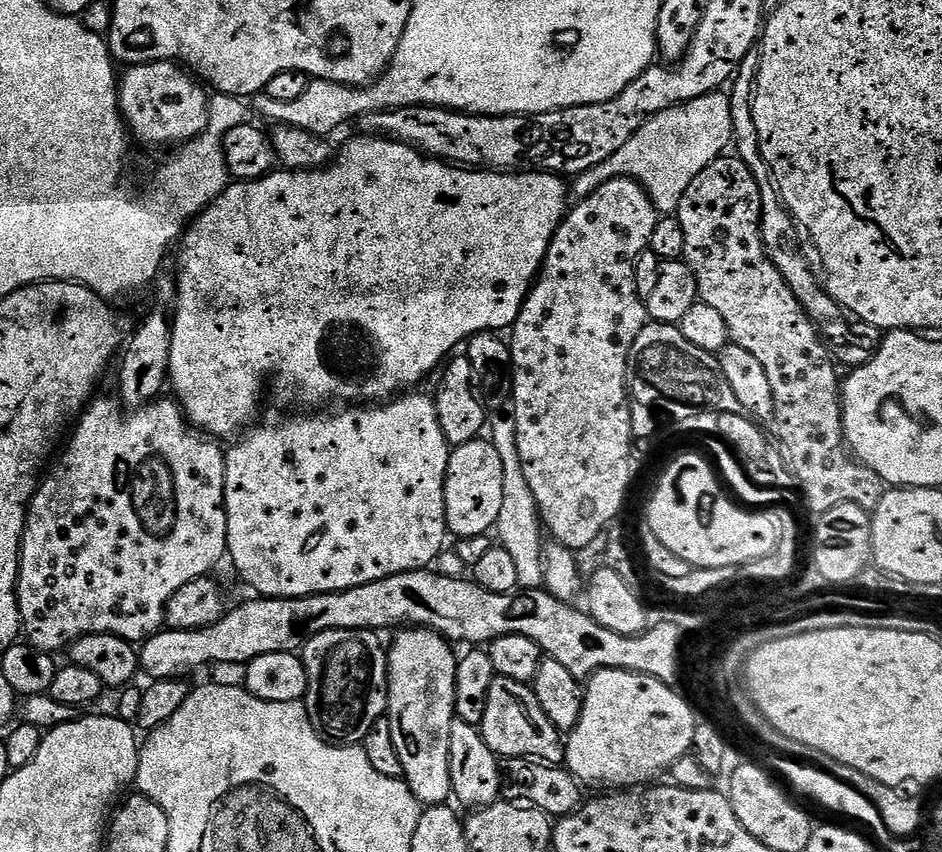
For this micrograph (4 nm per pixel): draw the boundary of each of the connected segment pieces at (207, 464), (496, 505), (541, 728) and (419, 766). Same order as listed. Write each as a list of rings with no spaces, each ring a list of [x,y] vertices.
[[[157,398],[143,408],[127,414],[115,399],[93,399],[79,413],[68,449],[61,454],[60,461],[52,469],[47,469],[36,493],[32,495],[28,504],[28,517],[24,523],[24,537],[20,543],[20,577],[16,579],[16,597],[20,607],[23,639],[33,648],[57,654],[63,648],[65,651],[74,641],[91,636],[93,632],[110,634],[133,642],[146,641],[165,627],[170,598],[174,598],[174,594],[178,594],[178,590],[182,590],[186,582],[194,582],[199,576],[209,575],[213,571],[211,568],[220,559],[225,559],[228,551],[228,519],[224,509],[225,449],[220,449],[215,439],[198,434],[175,399],[164,399]]]
[[[491,439],[471,440],[451,449],[448,473],[444,483],[444,501],[446,502],[446,522],[449,533],[453,537],[482,536],[495,529],[498,513],[502,511],[502,458],[498,458],[498,450],[494,450]]]
[[[495,676],[490,682],[490,694],[486,694],[486,714],[478,725],[486,746],[498,758],[543,762],[553,766],[564,759],[565,741],[562,733],[550,726],[550,718],[542,714],[538,698],[534,698],[531,687],[514,682],[512,678]]]
[[[419,626],[395,633],[388,654],[388,710],[394,750],[402,758],[402,777],[421,805],[448,804],[450,782],[450,726],[456,719],[456,661],[453,645],[439,632]]]

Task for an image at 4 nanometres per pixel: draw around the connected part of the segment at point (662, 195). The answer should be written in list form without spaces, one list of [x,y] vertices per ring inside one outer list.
[[[724,90],[707,92],[705,96],[655,112],[640,125],[626,146],[622,146],[622,150],[606,158],[606,162],[598,162],[598,166],[579,173],[573,179],[576,181],[571,181],[571,195],[586,197],[608,180],[616,176],[628,176],[648,192],[657,213],[675,213],[690,182],[708,164],[729,151],[728,143],[732,140],[732,100],[726,93]]]

